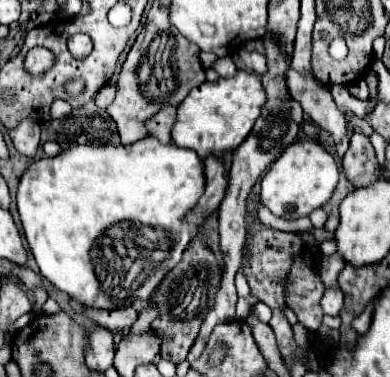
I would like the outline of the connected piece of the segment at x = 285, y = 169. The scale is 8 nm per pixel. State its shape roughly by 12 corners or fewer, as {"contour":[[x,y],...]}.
{"contour":[[294,141],[262,177],[262,205],[284,219],[322,207],[338,163]]}

